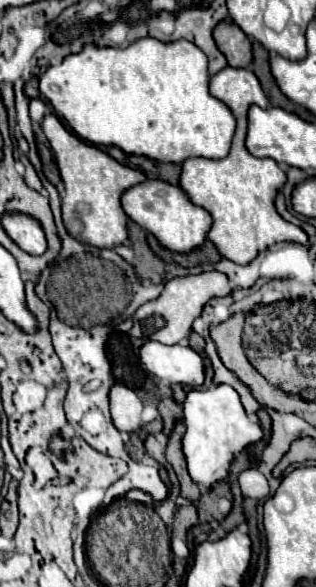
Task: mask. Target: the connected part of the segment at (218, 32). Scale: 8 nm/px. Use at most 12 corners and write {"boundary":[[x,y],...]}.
{"boundary":[[220,22],[214,40],[232,68],[252,64],[252,42],[234,22]]}

